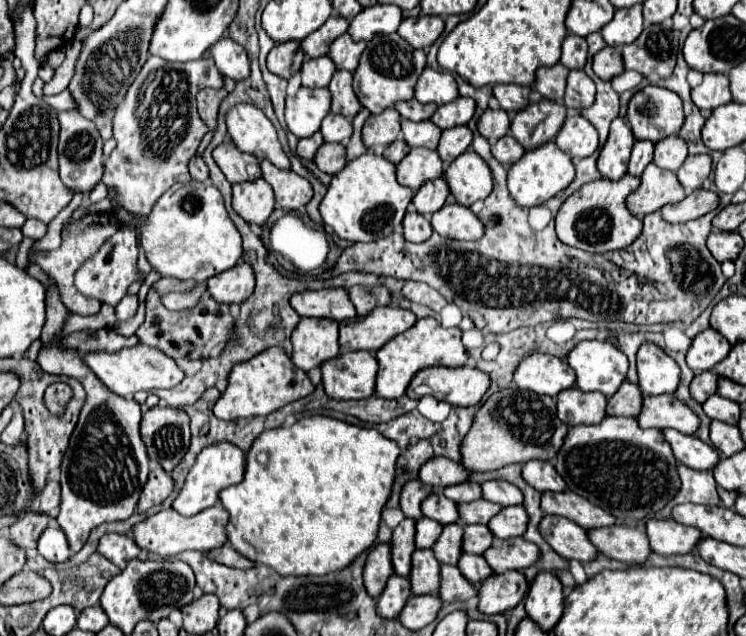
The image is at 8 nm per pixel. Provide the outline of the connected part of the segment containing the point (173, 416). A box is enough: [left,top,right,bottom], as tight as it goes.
[140,405,190,473]

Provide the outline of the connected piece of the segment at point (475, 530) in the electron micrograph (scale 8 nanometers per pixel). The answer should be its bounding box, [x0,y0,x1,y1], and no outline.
[464,525,494,555]

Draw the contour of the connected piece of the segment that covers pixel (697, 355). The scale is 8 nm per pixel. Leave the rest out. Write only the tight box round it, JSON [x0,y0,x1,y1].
[686,329,730,373]

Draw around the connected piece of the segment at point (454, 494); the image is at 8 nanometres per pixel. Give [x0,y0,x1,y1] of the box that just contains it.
[444,481,482,503]

